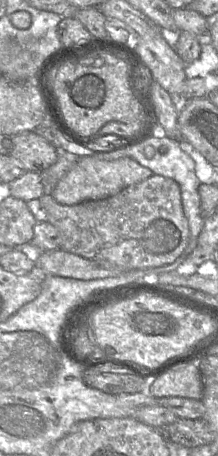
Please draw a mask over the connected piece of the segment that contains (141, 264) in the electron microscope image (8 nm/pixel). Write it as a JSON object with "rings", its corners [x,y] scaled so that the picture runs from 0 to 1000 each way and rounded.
{"rings":[[[702,382],[532,428],[445,441],[280,450],[234,428],[211,425],[179,439],[216,463],[216,487],[280,515],[289,548],[399,568],[500,572],[560,594],[775,581],[835,559],[872,526],[872,500],[835,452],[826,408],[794,393],[752,386]]]}

